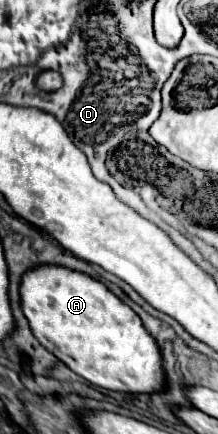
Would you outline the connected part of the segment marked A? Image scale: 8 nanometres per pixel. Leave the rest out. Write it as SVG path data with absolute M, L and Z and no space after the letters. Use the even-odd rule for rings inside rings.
M37 264L21 276L19 290L21 310L29 320L33 336L75 374L95 386L115 392L151 394L161 390L165 374L161 374L161 356L157 354L157 344L153 342L153 338L149 338L149 334L145 334L137 314L125 302L121 302L103 282L59 264Z

